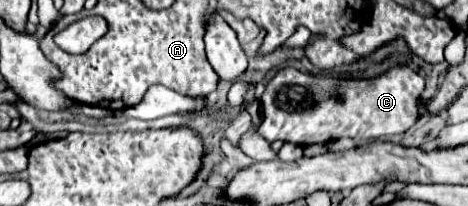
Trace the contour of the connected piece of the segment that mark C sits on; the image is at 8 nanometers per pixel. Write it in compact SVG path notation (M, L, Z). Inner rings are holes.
M397 64L377 78L323 78L301 76L295 68L279 70L267 84L261 106L263 122L259 132L269 140L295 142L309 146L315 142L331 142L337 138L377 140L383 136L403 134L419 120L417 96L423 92L425 80L413 68Z

